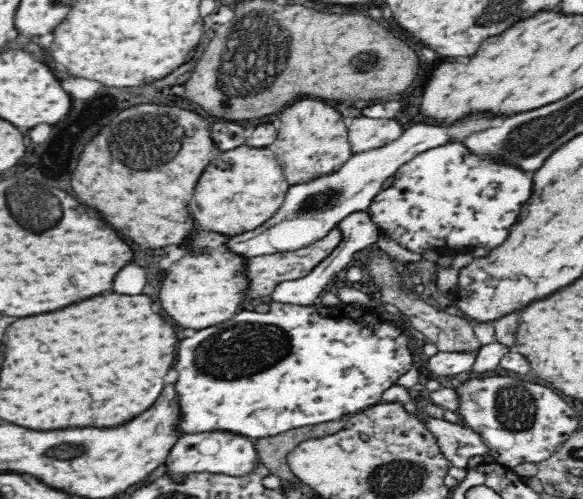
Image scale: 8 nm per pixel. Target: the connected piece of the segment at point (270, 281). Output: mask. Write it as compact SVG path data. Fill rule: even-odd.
M335 227L331 229L326 236L323 236L323 239L319 239L319 241L303 249L285 253L261 255L261 257L249 259L249 263L247 263L247 275L249 275L249 281L251 281L251 299L253 299L253 297L268 299L269 293L271 293L281 281L295 281L295 279L307 277L321 261L335 251L335 248L341 243L342 237L343 234L341 230Z

